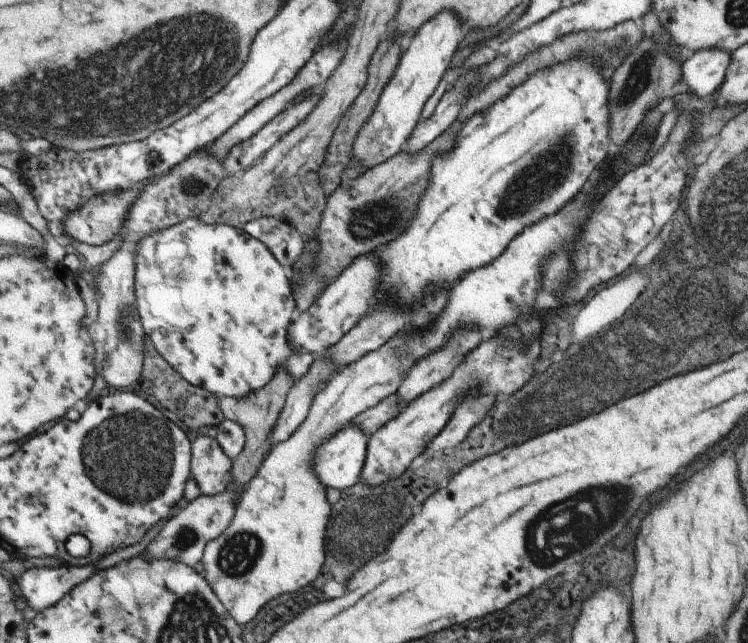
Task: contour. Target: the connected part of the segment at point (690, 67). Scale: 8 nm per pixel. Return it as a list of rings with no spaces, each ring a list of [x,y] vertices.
[[[701,49],[680,64],[680,80],[693,96],[709,96],[718,89],[730,54],[715,49]]]

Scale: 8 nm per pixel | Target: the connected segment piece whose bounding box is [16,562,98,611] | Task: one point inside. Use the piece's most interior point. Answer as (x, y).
(42, 587)

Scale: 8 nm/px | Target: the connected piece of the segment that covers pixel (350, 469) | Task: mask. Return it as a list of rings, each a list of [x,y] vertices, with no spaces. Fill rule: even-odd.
[[[349,424],[316,447],[313,470],[324,489],[341,490],[359,481],[367,439],[358,426]]]

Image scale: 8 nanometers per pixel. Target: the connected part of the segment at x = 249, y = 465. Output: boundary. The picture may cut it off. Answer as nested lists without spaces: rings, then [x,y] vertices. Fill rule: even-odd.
[[[279,367],[272,379],[261,388],[248,392],[244,397],[220,396],[217,402],[225,419],[237,422],[242,426],[244,432],[243,450],[232,461],[230,470],[231,483],[236,486],[236,493],[239,494],[245,487],[248,480],[256,473],[267,450],[271,447],[268,443],[267,435],[274,425],[275,419],[279,416],[284,405],[284,400],[288,390],[294,385],[294,378],[287,372],[287,369]]]

